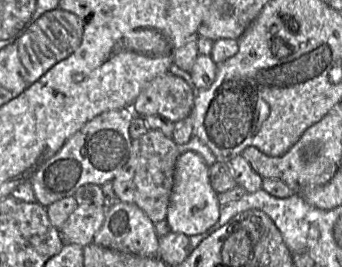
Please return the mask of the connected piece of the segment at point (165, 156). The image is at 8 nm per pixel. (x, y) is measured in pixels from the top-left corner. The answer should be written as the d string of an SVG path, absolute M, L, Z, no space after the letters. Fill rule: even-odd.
M148 130L133 139L127 162L112 180L117 200L137 205L154 224L166 219L179 155L178 145L161 131Z

